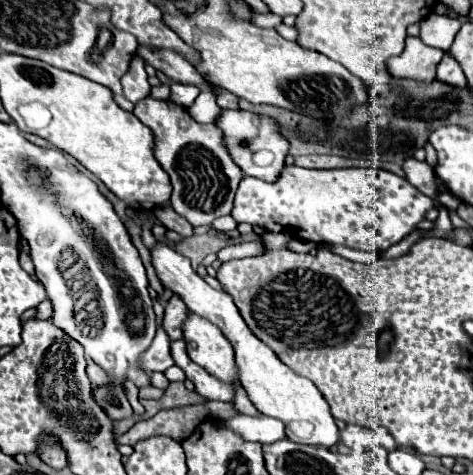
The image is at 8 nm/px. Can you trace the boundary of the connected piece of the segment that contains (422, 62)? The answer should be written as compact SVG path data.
M407 37L403 53L389 59L387 71L391 75L401 75L403 79L433 81L435 69L441 57L443 57L443 51L437 47L425 45L421 37Z

